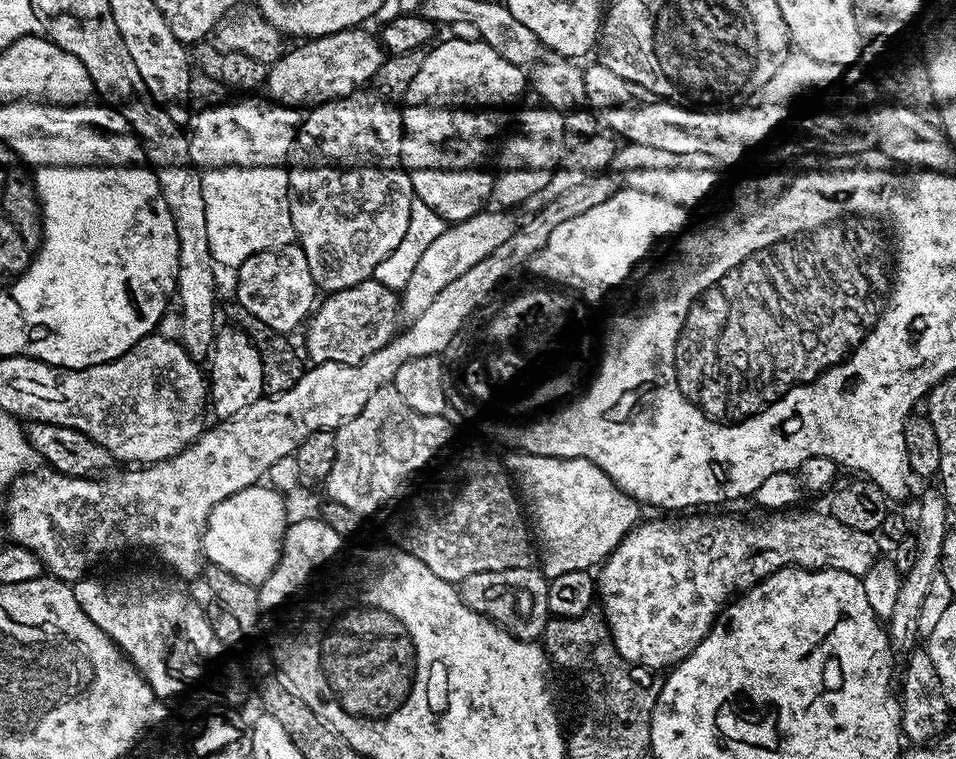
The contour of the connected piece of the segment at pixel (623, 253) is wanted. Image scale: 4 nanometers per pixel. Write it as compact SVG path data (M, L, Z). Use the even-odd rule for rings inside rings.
M626 186L615 191L606 202L559 223L551 231L546 246L532 256L526 268L549 280L544 281L549 285L560 285L581 297L584 295L596 300L607 288L618 287L651 254L652 247L659 240L675 232L683 233L688 216L680 204Z

